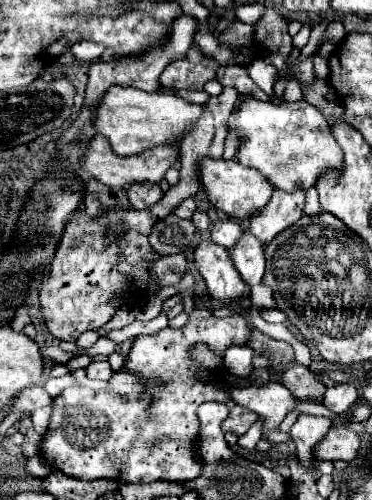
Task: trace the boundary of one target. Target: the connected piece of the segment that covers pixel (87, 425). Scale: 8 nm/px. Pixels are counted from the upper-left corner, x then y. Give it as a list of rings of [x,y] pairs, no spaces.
[[[236,313],[224,317],[224,319],[196,319],[196,321],[188,321],[184,327],[180,329],[162,329],[156,335],[148,335],[148,337],[138,337],[132,345],[132,351],[128,355],[126,367],[128,371],[138,371],[146,377],[160,377],[166,381],[164,387],[150,387],[146,385],[142,391],[138,391],[138,397],[130,397],[128,401],[122,401],[120,395],[108,387],[106,391],[100,393],[86,393],[84,387],[68,387],[64,389],[60,395],[52,397],[52,421],[50,421],[50,429],[46,431],[46,435],[42,437],[42,445],[40,445],[40,455],[42,459],[52,467],[52,469],[60,469],[64,475],[74,477],[78,481],[94,481],[94,479],[124,479],[126,483],[150,483],[150,481],[172,481],[172,483],[182,483],[188,479],[196,479],[200,475],[200,463],[196,457],[196,447],[194,447],[194,439],[198,435],[198,419],[196,419],[196,409],[198,405],[206,403],[206,401],[216,401],[216,403],[224,403],[230,411],[226,417],[226,429],[234,429],[238,435],[244,435],[250,425],[258,419],[258,415],[254,411],[248,411],[240,405],[236,405],[234,401],[228,399],[228,395],[220,389],[214,389],[210,383],[206,381],[194,381],[194,375],[206,377],[210,375],[210,371],[198,363],[192,361],[192,357],[188,355],[188,349],[202,341],[206,345],[210,345],[210,349],[224,357],[224,351],[230,345],[244,345],[248,339],[248,327],[246,321],[242,317],[236,317]]]

